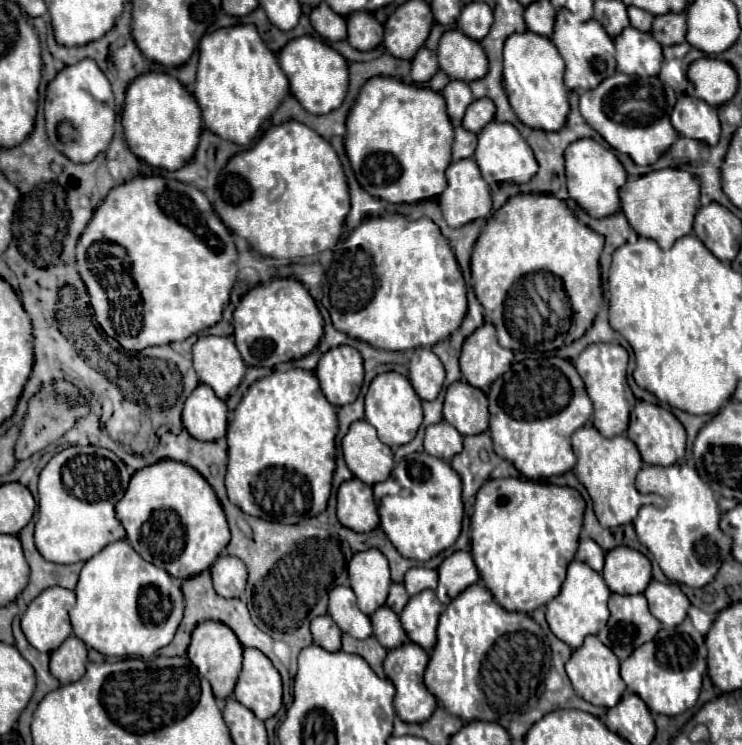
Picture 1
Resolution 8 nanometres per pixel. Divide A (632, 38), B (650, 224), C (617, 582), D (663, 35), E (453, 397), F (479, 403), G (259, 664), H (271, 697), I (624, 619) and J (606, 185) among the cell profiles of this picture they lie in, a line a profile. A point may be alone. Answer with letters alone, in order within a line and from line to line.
A
B
C
D
E F
G H
I
J

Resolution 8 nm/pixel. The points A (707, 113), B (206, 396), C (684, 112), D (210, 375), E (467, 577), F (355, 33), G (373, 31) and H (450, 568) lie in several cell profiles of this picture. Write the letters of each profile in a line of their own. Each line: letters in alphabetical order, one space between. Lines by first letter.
A C
B
D
E H
F G

